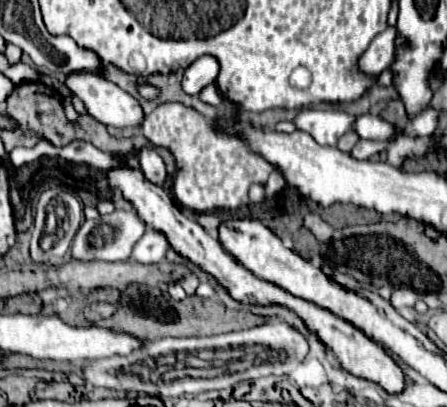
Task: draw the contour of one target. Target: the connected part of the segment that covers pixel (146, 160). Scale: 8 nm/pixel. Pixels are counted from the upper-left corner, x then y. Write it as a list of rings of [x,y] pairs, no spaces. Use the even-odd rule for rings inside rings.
[[[142,148],[138,152],[138,162],[140,162],[140,170],[146,174],[146,178],[158,186],[162,186],[164,178],[166,178],[166,170],[164,170],[164,162],[162,158],[156,154],[156,150],[152,148]]]

